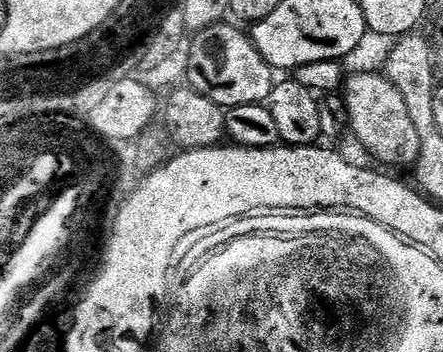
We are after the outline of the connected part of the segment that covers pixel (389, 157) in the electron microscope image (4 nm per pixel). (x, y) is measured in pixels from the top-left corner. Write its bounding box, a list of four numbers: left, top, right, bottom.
[345,71,421,168]

